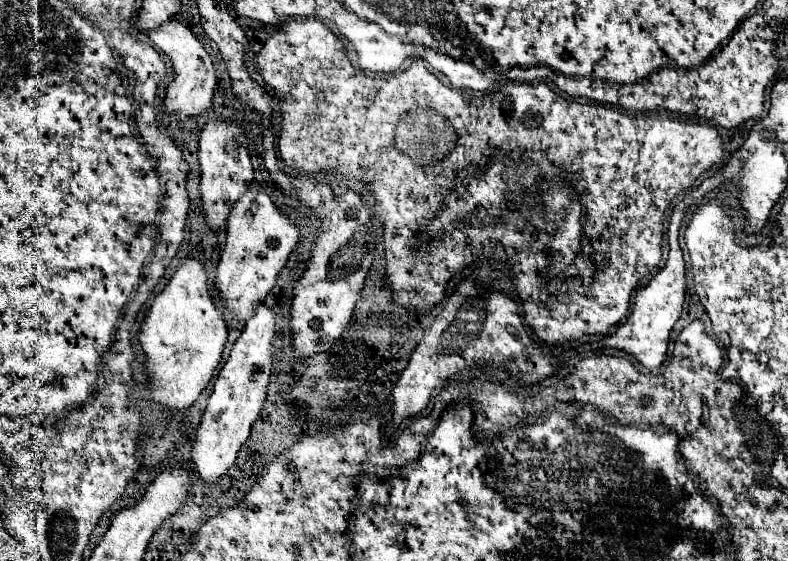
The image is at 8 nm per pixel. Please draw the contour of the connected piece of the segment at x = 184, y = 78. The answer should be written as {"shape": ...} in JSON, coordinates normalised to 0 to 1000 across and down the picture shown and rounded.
{"shape":[[[223,36],[206,43],[201,53],[193,53],[188,61],[188,68],[193,71],[193,78],[198,86],[203,86],[218,107],[218,121],[221,121],[221,143],[213,150],[211,171],[206,182],[206,196],[211,200],[211,207],[216,207],[213,214],[228,217],[234,210],[246,210],[246,207],[254,207],[261,196],[266,196],[269,168],[272,168],[272,153],[274,153],[274,132],[272,132],[266,100],[261,93],[261,86],[251,75],[251,68]]]}

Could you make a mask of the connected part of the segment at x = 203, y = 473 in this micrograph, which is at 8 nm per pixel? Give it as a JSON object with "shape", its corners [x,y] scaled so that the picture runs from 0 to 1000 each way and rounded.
{"shape":[[[330,542],[325,549],[322,567],[315,570],[310,581],[305,602],[299,606],[289,645],[279,660],[272,695],[264,709],[264,724],[259,731],[256,752],[249,770],[249,784],[244,795],[244,824],[249,845],[261,859],[272,863],[277,859],[289,834],[297,827],[307,791],[312,788],[317,774],[320,752],[330,742],[330,731],[338,717],[338,692],[343,681],[343,660],[345,660],[345,631],[348,631],[348,553],[338,542]]]}

